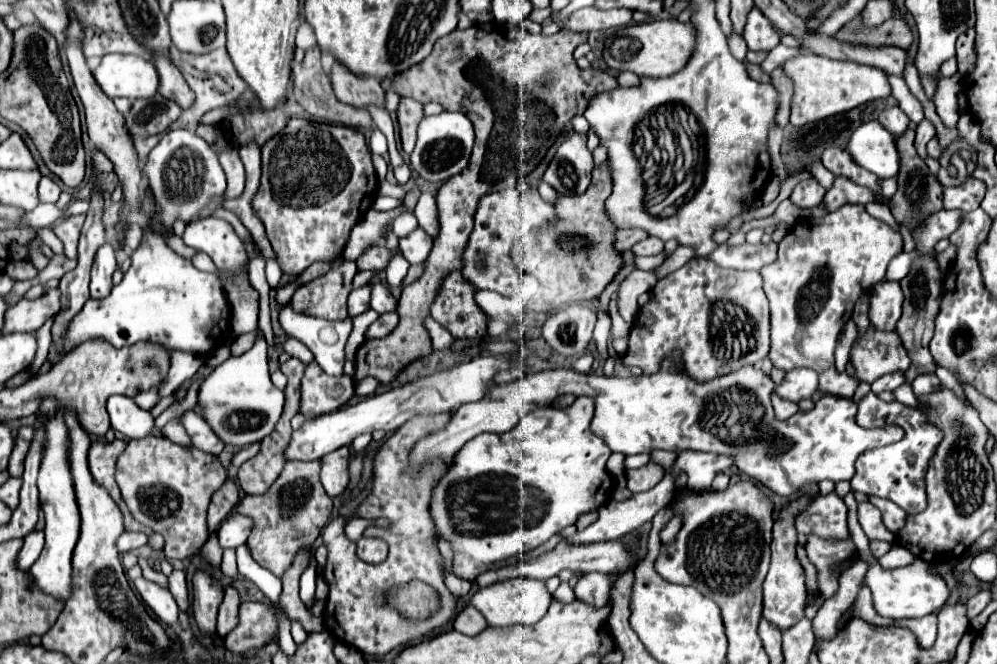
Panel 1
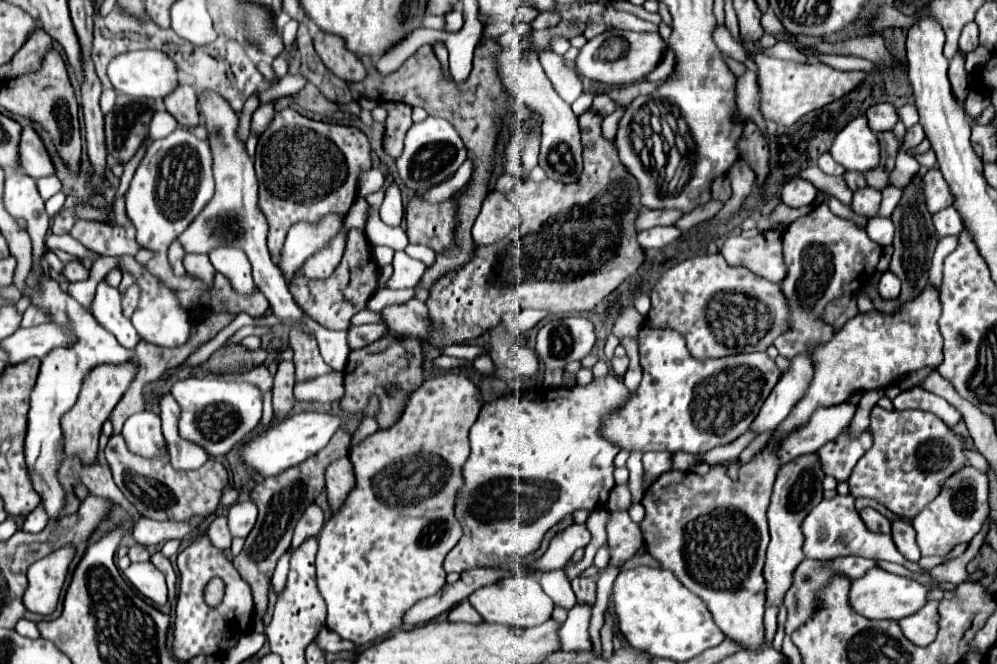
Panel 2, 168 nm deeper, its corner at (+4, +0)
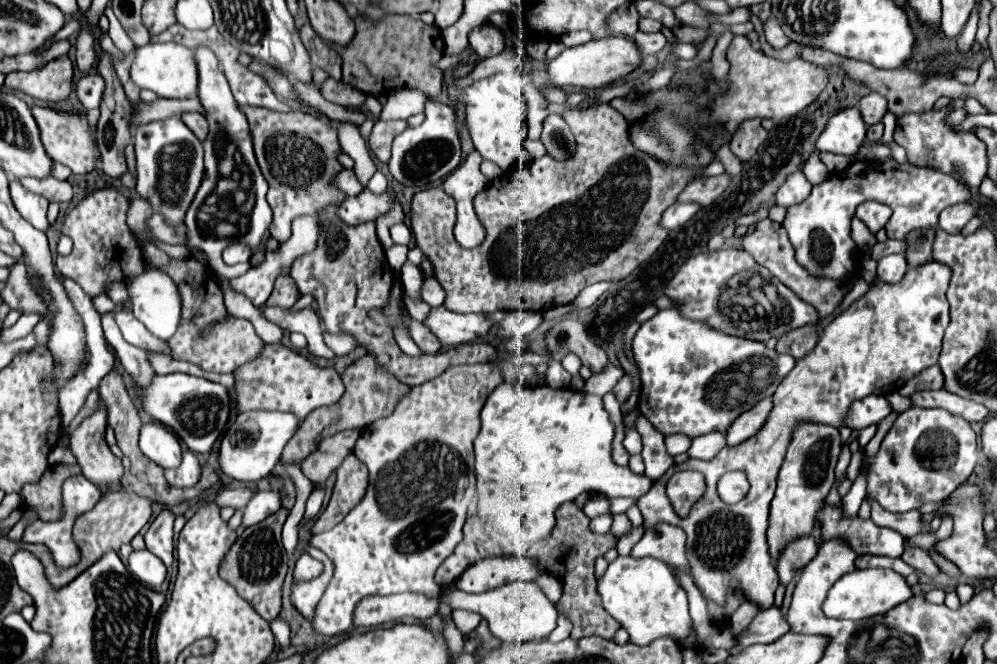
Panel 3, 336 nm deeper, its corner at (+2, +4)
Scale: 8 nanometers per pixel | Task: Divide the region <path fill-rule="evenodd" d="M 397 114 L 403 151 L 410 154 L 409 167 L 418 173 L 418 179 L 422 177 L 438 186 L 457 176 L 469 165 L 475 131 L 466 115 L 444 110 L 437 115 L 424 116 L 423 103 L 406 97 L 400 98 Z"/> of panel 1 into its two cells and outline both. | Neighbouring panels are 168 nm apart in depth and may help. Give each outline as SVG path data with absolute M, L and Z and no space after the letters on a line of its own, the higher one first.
M402 97L397 109L400 138L403 151L411 154L417 141L417 130L424 117L423 103Z
M444 110L437 115L424 116L418 125L417 141L410 154L409 167L418 173L418 179L422 177L428 183L436 183L435 186L444 184L469 165L474 143L472 122L463 113Z

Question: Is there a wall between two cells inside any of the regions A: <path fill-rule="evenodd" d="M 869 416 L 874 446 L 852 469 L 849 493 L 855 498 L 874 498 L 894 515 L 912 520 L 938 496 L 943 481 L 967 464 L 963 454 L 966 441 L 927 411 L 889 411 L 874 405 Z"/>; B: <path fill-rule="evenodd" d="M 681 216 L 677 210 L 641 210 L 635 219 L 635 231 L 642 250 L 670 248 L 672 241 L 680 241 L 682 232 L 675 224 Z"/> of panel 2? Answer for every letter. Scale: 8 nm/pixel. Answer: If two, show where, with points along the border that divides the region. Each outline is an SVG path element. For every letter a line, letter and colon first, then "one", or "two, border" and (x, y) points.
A: one
B: two, border (674, 225), (658, 225), (637, 232)

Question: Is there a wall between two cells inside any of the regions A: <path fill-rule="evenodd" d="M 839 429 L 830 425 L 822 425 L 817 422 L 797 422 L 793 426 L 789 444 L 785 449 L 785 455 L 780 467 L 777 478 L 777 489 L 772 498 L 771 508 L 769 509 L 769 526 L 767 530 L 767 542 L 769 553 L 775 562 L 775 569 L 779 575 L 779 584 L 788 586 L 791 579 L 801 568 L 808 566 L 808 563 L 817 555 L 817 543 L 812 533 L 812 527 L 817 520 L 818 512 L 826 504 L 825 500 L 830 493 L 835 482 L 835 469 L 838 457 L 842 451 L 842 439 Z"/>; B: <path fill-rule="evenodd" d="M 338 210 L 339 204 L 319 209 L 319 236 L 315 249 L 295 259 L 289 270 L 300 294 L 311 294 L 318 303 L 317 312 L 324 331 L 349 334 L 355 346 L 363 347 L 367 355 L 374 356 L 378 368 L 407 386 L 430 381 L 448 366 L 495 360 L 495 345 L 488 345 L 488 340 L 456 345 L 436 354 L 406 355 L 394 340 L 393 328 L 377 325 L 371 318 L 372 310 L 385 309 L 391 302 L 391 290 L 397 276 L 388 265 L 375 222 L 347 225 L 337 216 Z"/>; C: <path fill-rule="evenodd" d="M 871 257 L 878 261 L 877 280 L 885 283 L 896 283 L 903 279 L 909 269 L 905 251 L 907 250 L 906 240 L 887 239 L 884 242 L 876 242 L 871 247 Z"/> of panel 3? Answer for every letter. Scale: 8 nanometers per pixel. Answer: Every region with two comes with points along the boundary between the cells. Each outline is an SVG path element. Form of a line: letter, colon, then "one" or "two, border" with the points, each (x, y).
A: two, border (809, 535), (797, 536), (789, 541), (779, 551), (774, 561)
B: one
C: two, border (904, 252), (898, 251), (887, 254), (879, 261)

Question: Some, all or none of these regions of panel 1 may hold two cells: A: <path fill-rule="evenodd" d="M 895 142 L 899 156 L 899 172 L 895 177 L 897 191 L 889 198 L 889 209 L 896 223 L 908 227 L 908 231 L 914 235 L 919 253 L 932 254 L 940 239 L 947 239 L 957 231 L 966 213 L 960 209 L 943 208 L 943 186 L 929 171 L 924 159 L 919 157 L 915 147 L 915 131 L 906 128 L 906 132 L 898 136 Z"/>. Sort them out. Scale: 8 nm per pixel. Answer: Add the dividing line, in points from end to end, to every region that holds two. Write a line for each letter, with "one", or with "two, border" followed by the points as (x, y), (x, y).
A: two, border (943, 208), (931, 213), (914, 234)

